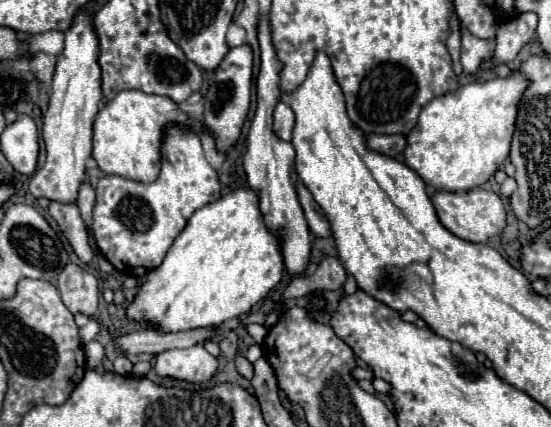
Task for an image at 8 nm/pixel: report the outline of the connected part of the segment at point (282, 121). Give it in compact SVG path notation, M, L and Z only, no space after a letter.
M279 102L277 108L275 108L275 114L273 114L273 128L275 128L275 134L285 140L285 142L291 142L291 132L293 132L293 126L295 126L295 114L293 110Z

